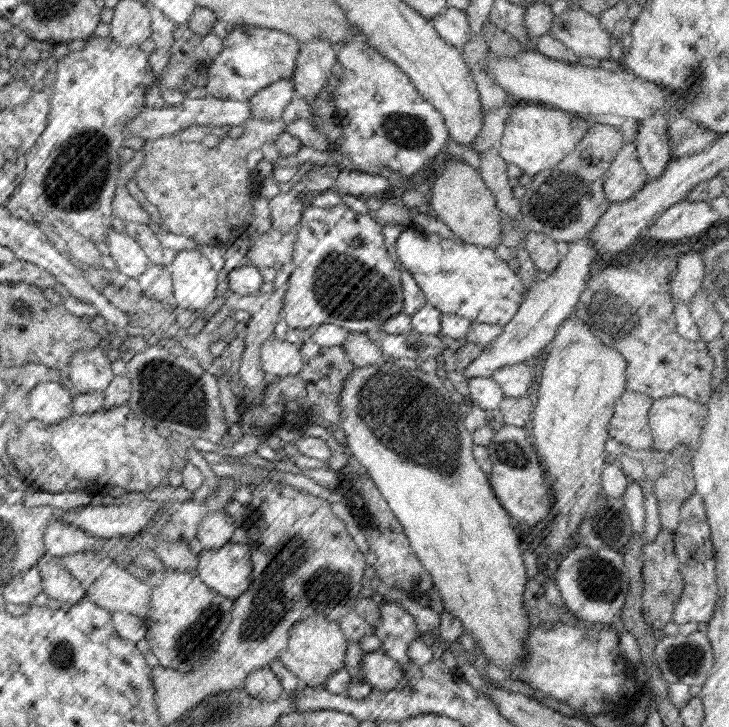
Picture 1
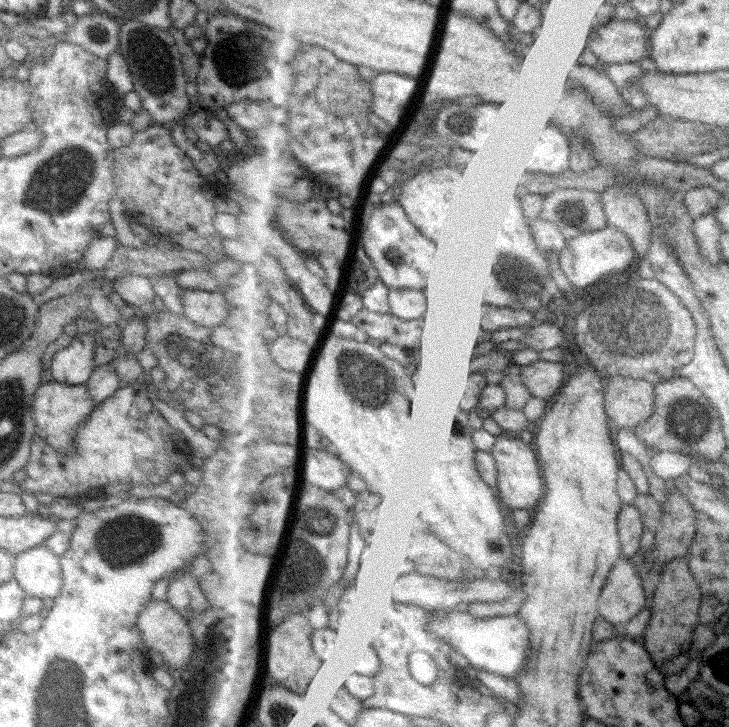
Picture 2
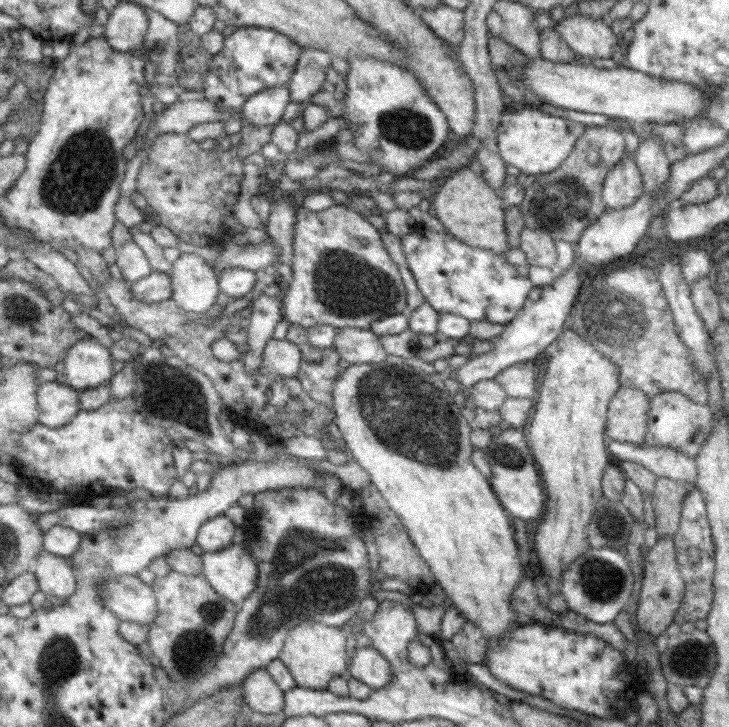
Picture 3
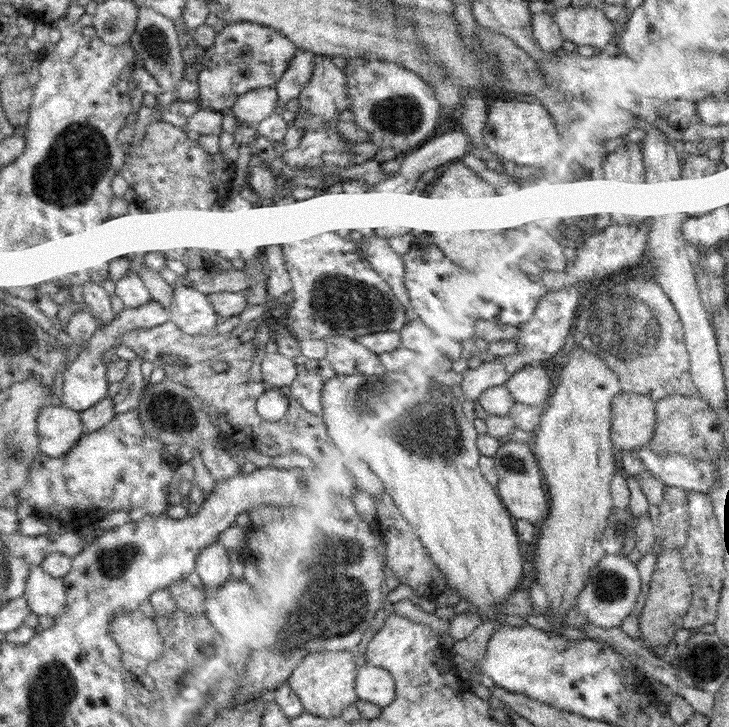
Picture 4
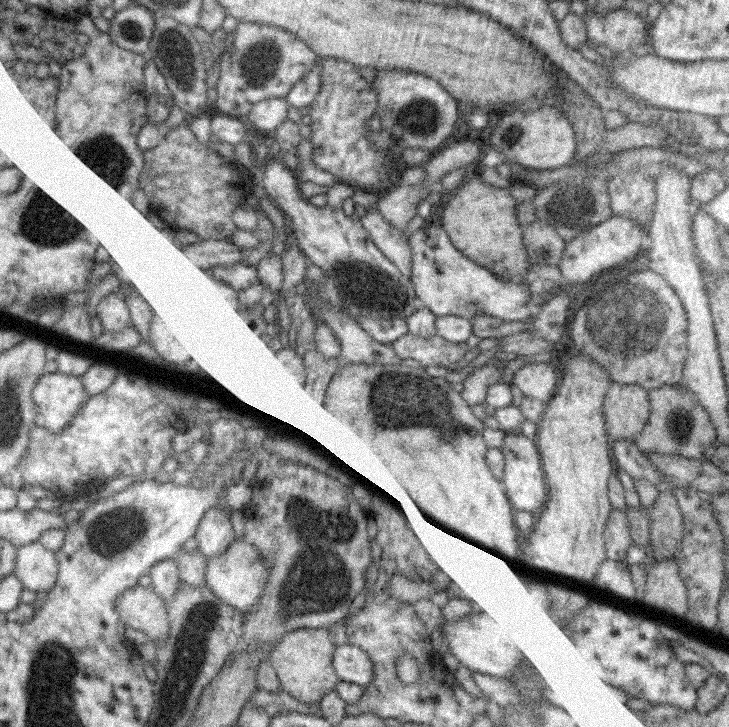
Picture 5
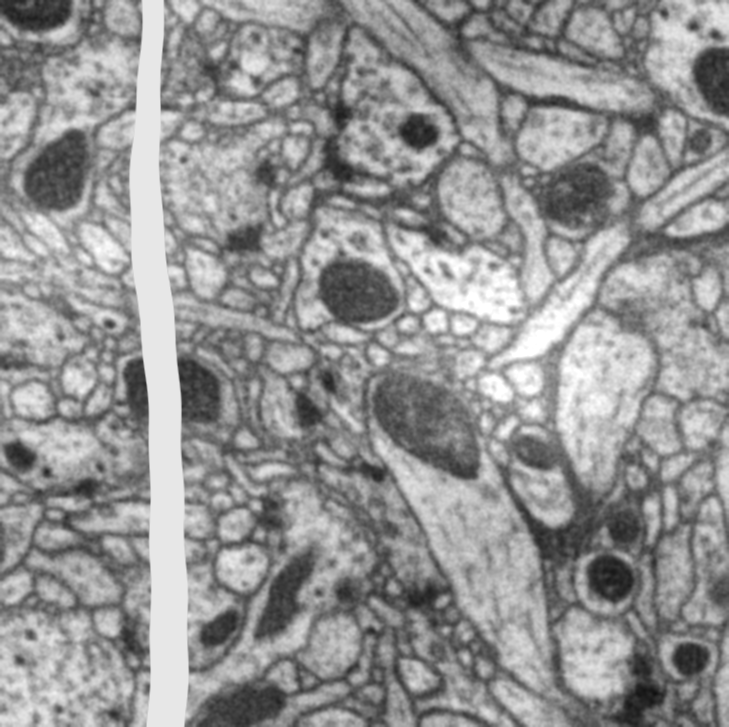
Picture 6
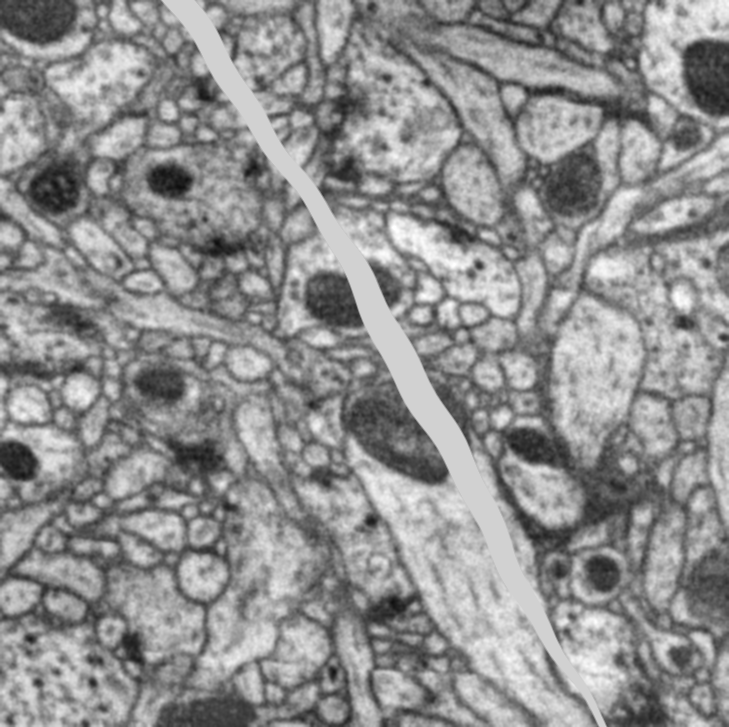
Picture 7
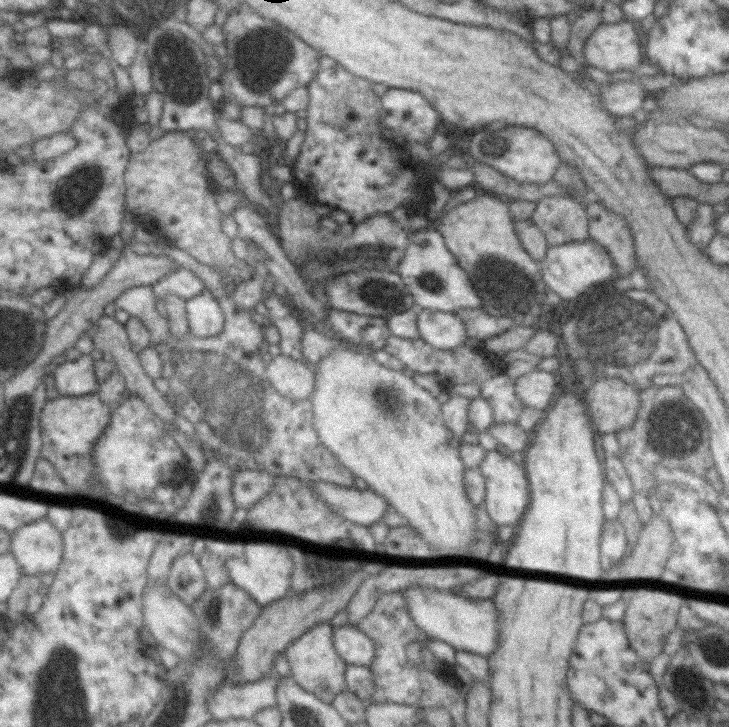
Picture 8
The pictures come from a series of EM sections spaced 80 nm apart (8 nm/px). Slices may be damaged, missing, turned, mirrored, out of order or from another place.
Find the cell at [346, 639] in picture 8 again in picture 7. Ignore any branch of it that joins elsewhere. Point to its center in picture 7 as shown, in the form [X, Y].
[397, 693]

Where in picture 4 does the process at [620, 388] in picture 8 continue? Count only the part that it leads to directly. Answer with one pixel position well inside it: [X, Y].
[633, 420]

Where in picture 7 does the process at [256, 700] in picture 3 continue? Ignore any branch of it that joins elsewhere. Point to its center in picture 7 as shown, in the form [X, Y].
[250, 686]

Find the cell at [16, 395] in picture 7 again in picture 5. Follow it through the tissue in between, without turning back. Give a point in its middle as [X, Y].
[60, 398]

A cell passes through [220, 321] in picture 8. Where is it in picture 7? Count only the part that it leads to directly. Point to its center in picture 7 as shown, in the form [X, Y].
[182, 276]

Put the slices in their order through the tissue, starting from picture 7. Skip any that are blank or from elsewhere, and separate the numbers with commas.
7, 6, 1, 3, 4, 5, 2, 8

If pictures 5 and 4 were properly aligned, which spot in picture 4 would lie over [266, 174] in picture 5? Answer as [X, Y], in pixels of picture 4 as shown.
[247, 168]

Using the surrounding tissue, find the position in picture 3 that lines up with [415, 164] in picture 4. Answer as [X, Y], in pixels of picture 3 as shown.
[423, 174]

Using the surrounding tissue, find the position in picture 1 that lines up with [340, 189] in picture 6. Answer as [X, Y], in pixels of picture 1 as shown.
[335, 189]

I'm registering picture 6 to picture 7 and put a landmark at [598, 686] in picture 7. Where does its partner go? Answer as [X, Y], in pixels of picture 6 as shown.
[606, 687]

